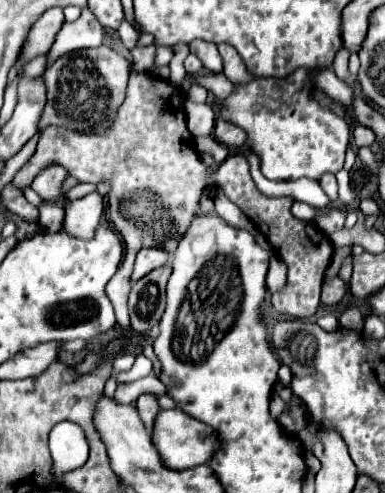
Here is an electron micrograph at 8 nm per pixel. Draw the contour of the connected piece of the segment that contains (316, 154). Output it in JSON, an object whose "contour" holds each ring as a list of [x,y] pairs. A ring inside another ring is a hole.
{"contour":[[[297,69],[283,79],[257,77],[247,85],[237,85],[235,93],[223,101],[225,109],[221,111],[221,117],[235,121],[247,131],[247,145],[259,153],[261,171],[271,181],[295,181],[301,177],[319,181],[325,173],[335,175],[343,169],[345,149],[349,145],[349,125],[345,119],[337,117],[331,109],[319,105],[313,99],[313,73],[315,69]]]}

